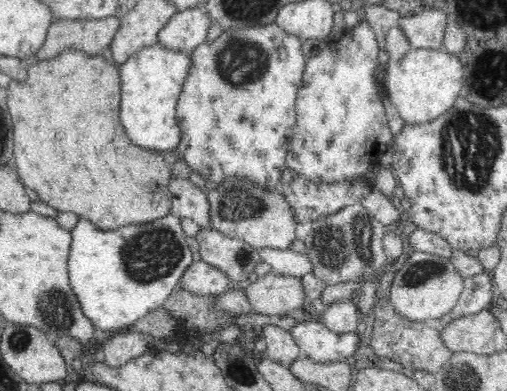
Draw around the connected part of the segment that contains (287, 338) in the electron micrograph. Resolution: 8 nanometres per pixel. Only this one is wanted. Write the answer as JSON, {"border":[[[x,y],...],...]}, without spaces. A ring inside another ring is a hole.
{"border":[[[266,324],[259,327],[258,331],[266,344],[266,350],[262,356],[267,356],[271,360],[289,367],[302,354],[302,350],[295,343],[290,330]]]}

